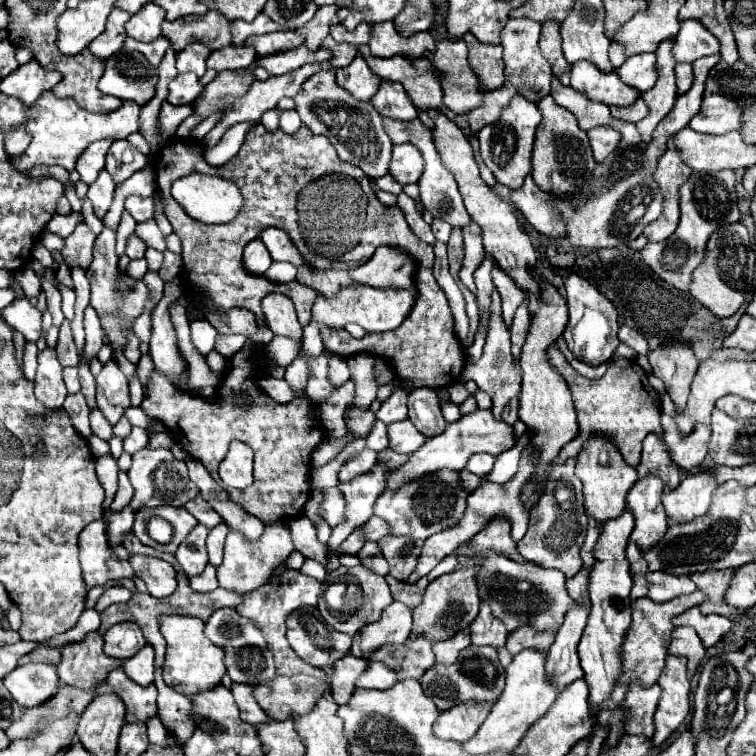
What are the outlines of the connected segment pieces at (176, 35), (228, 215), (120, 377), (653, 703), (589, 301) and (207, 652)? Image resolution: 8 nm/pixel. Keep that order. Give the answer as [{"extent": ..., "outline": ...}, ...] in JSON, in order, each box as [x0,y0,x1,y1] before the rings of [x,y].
[{"extent":[161,11,231,51],"outline":[[[207,11],[205,15],[187,15],[177,21],[165,21],[161,29],[163,37],[173,43],[175,51],[181,51],[193,41],[201,41],[209,49],[231,45],[231,21],[217,11]]]},{"extent":[171,173,243,225],"outline":[[[189,173],[189,175],[179,177],[171,187],[171,195],[185,209],[189,217],[207,225],[233,221],[243,205],[239,187],[231,179],[225,179],[219,175],[205,175],[205,173]]]},{"extent":[95,361,131,425],"outline":[[[109,361],[103,371],[95,377],[97,381],[97,407],[105,415],[105,419],[115,425],[123,411],[131,405],[127,377],[117,367],[115,361]]]},{"extent":[621,683,661,739],"outline":[[[639,683],[629,685],[625,701],[621,703],[625,709],[629,709],[629,719],[625,723],[625,731],[629,735],[643,735],[651,739],[653,713],[655,713],[659,697],[661,697],[659,685],[651,685],[651,687],[643,687]]]},{"extent":[563,275,619,365],"outline":[[[569,275],[565,279],[565,291],[567,291],[567,307],[569,307],[569,323],[563,331],[563,337],[567,341],[569,351],[587,365],[601,365],[611,359],[615,353],[619,339],[617,339],[617,309],[615,305],[601,295],[589,281],[585,281],[579,275]]]},{"extent":[161,615,225,697],"outline":[[[177,615],[163,617],[161,633],[167,641],[167,653],[163,665],[163,679],[167,685],[171,685],[175,691],[179,691],[185,697],[193,697],[199,695],[201,691],[211,691],[211,687],[217,687],[221,683],[221,677],[225,675],[223,651],[221,647],[209,643],[209,639],[203,633],[201,619],[177,617]]]}]

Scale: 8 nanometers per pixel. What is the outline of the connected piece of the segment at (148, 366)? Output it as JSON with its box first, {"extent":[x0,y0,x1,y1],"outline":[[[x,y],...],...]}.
{"extent":[137,357,153,385],"outline":[[[141,357],[139,363],[137,363],[137,375],[141,377],[141,383],[143,383],[143,385],[147,383],[151,371],[153,371],[153,361],[151,361],[151,357]]]}

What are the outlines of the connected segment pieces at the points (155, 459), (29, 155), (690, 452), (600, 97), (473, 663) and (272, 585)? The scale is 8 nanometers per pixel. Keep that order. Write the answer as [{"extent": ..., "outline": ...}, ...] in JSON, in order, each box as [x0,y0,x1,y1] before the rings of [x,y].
[{"extent":[127,449,199,511],"outline":[[[141,449],[133,455],[133,465],[127,471],[129,481],[135,489],[135,495],[131,499],[131,507],[139,511],[141,507],[159,507],[159,505],[173,505],[183,507],[187,501],[191,501],[199,489],[193,481],[189,481],[187,467],[183,461],[177,461],[169,449]]]},{"extent":[11,91,141,171],"outline":[[[45,91],[45,95],[41,95],[41,99],[37,99],[37,103],[31,107],[29,123],[25,127],[33,139],[31,139],[29,147],[25,149],[25,153],[11,159],[11,163],[19,171],[29,171],[37,163],[61,165],[67,171],[73,171],[77,157],[91,143],[101,141],[101,139],[109,139],[109,141],[127,139],[131,133],[135,133],[139,129],[139,111],[141,111],[141,107],[137,103],[123,101],[121,107],[111,113],[91,113],[91,111],[85,111],[83,107],[79,107],[75,99],[69,99],[69,97],[61,99],[61,97],[53,95],[51,91]]]},{"extent":[661,413,711,471],"outline":[[[665,413],[661,415],[661,423],[663,423],[663,441],[669,449],[669,453],[673,455],[673,461],[681,469],[687,469],[687,471],[693,467],[699,467],[707,455],[707,449],[709,449],[711,429],[707,425],[697,423],[693,433],[681,435],[677,431],[673,419],[667,417]]]},{"extent":[571,61,639,107],"outline":[[[577,61],[571,65],[571,87],[581,91],[589,101],[627,107],[635,103],[639,93],[625,85],[615,73],[601,73],[589,61]]]},{"extent":[421,645,505,711],"outline":[[[469,645],[469,647],[465,647],[465,651],[457,659],[457,663],[453,663],[453,665],[439,665],[437,663],[429,671],[425,671],[425,675],[421,677],[421,685],[423,685],[425,695],[429,695],[441,711],[447,711],[449,707],[459,705],[469,699],[479,701],[479,703],[481,701],[495,703],[499,699],[499,695],[503,693],[505,669],[499,663],[495,647]]]},{"extent":[237,569,329,679],"outline":[[[287,569],[285,573],[281,573],[277,579],[261,585],[257,591],[251,591],[251,593],[245,593],[245,599],[243,603],[237,607],[239,615],[251,619],[253,623],[257,623],[257,627],[263,631],[265,635],[265,641],[269,645],[269,649],[273,651],[275,655],[275,665],[277,665],[277,673],[281,675],[295,675],[295,673],[305,673],[305,675],[311,675],[311,677],[317,677],[317,679],[329,679],[321,669],[317,667],[311,667],[307,665],[305,661],[297,659],[295,651],[289,647],[287,643],[287,637],[285,637],[285,631],[287,631],[287,617],[291,615],[293,609],[301,607],[301,605],[317,605],[319,601],[319,595],[321,595],[321,581],[313,579],[313,577],[307,577],[303,575],[301,571],[293,571],[293,569]]]}]

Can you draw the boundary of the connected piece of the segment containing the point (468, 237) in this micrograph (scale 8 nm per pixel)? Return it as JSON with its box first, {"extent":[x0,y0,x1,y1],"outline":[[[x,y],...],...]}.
{"extent":[459,221,485,283],"outline":[[[473,221],[469,223],[469,227],[463,229],[465,257],[463,257],[463,265],[461,265],[461,271],[459,271],[461,283],[473,283],[473,271],[477,269],[477,265],[485,257],[485,249],[481,245],[481,235],[479,233],[481,231]]]}

